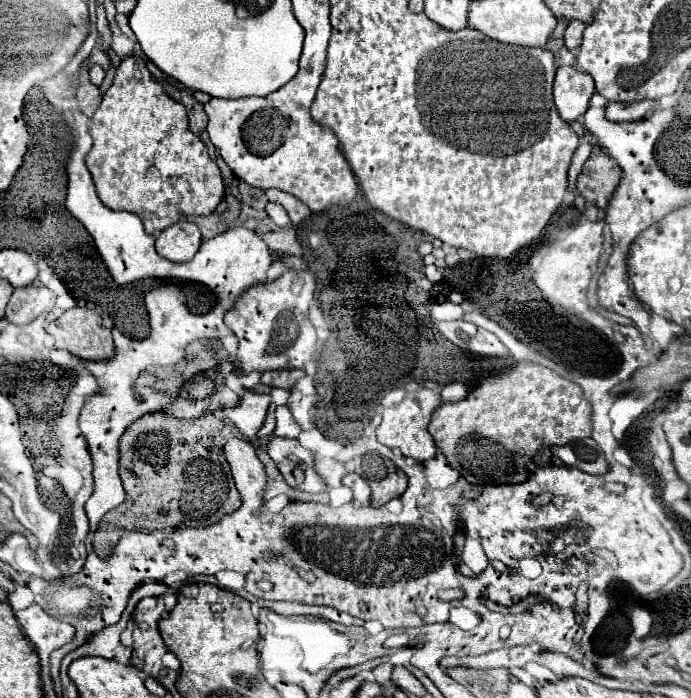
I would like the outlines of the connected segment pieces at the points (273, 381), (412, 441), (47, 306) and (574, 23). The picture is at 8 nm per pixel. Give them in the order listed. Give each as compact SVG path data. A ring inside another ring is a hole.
M289 368L289 370L267 370L261 376L261 382L273 388L285 388L291 390L295 386L297 380L301 380L305 376L305 370L297 370L297 368Z
M423 386L423 388L417 388L417 390L407 392L405 398L399 402L399 406L385 408L383 422L377 428L377 440L381 444L389 446L389 448L401 448L403 456L411 456L417 462L423 462L423 460L433 458L435 452L437 452L437 448L435 448L435 442L433 442L433 438L431 438L431 434L427 430L427 424L429 424L429 418L433 414L433 410L437 410L441 406L439 392L441 390Z
M45 286L15 288L7 304L5 318L13 324L27 324L35 320L39 314L51 312L53 304L55 304L55 294L49 292Z
M571 20L567 30L565 30L565 46L569 50L577 50L579 44L581 44L581 38L583 38L583 30L585 30L585 24L579 22L579 20Z

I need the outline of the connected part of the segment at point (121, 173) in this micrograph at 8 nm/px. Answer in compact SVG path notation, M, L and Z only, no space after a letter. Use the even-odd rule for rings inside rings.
M129 56L115 72L111 88L103 94L101 106L93 114L93 126L89 128L93 148L85 156L85 164L93 176L99 200L111 210L129 210L137 214L147 234L165 230L177 222L177 216L211 214L225 198L225 186L217 164L209 158L207 146L187 126L187 112L183 104L171 100L163 88L153 80L145 62L137 56Z

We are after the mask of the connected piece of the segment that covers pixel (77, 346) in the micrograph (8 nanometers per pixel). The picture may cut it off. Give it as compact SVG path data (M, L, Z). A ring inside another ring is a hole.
M71 308L67 312L63 312L55 322L51 322L47 326L47 332L55 338L55 346L63 348L67 352L71 352L73 356L81 358L81 360L109 360L113 356L113 338L111 338L111 330L103 326L101 316L91 310L91 308Z

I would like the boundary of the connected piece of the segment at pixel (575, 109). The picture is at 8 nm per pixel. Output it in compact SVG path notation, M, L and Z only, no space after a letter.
M559 66L553 84L553 98L559 116L565 122L581 118L595 92L593 78L587 72L579 72L573 66Z

